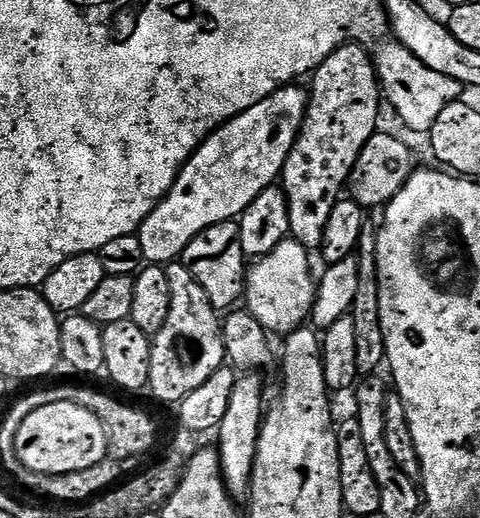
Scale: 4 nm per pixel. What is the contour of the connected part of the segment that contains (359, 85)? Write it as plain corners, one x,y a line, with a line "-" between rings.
346,43
343,47
337,47
313,72
313,79
314,84
309,84
308,87
306,116
280,176
280,186
286,193
288,205
289,238
304,245
311,253
317,252
322,246
332,209
347,190
356,157
360,157
360,149
364,149
367,141
379,130
378,99
380,103
380,84
378,73
374,70
374,61
370,58
369,50
358,43

